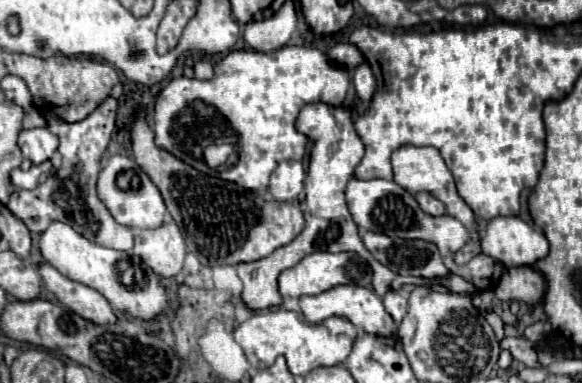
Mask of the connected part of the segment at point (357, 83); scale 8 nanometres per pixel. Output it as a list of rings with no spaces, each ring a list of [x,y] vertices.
[[[362,62],[356,70],[354,70],[354,76],[352,76],[352,82],[354,82],[354,88],[356,88],[356,96],[360,100],[370,100],[374,90],[376,90],[376,82],[374,82],[374,76],[372,76],[372,70],[366,62]]]

